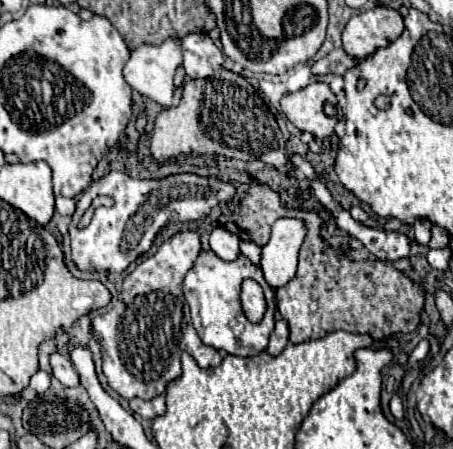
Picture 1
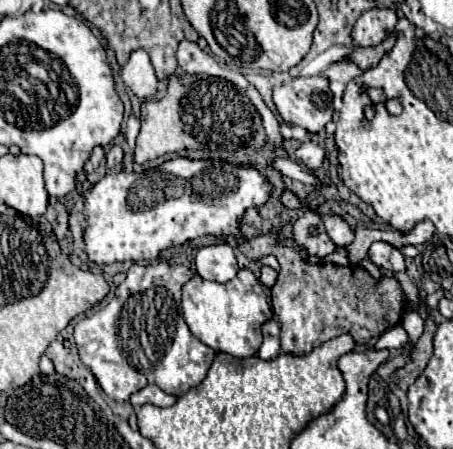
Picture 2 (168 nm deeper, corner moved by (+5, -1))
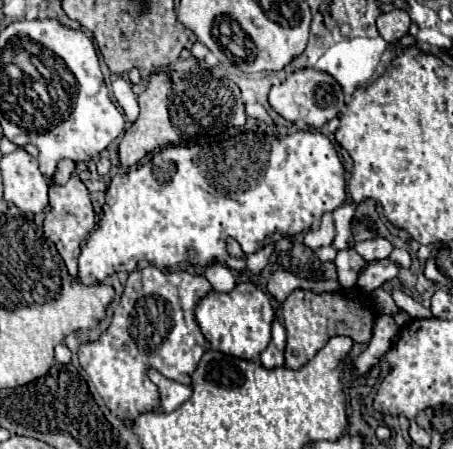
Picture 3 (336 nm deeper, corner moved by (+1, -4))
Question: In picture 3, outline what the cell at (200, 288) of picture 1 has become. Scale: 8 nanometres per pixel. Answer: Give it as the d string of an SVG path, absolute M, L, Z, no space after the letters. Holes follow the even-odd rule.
M242 282L226 294L212 290L196 306L196 322L202 328L202 334L206 336L210 346L224 354L252 362L258 362L260 352L264 352L264 348L270 342L272 320L274 312L268 296L262 290L258 290L252 282Z

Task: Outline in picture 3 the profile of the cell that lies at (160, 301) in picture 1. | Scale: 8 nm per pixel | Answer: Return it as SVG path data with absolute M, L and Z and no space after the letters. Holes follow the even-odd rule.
M154 266L134 270L128 276L108 332L78 350L80 366L118 420L134 420L144 412L158 410L160 398L148 378L148 368L156 368L168 378L180 378L180 384L190 384L192 372L206 350L206 338L196 324L194 308L210 290L210 282L200 274L166 274Z

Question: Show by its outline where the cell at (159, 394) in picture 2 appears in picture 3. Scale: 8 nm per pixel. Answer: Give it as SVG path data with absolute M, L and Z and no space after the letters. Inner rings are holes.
M154 368L148 370L148 376L150 380L158 386L160 390L160 398L162 398L162 404L160 404L160 410L162 412L172 412L176 410L178 406L182 406L190 396L192 396L192 388L186 386L186 384L180 384L176 380L168 380L164 378L160 372L156 372Z

